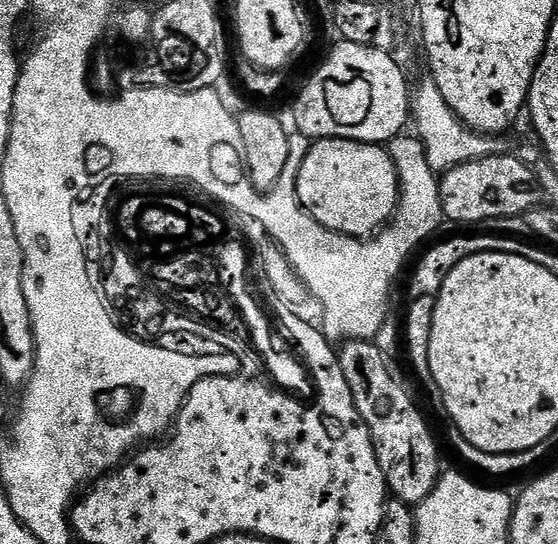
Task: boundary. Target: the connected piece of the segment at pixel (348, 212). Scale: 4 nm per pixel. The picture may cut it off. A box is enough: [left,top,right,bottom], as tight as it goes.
[296,140,400,237]

